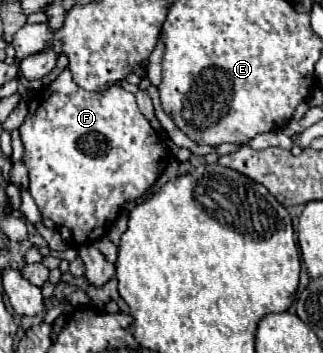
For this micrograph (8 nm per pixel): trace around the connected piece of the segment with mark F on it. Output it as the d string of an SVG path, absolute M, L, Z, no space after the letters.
M63 69L59 77L37 91L29 101L29 113L19 127L25 147L23 163L29 171L29 191L43 217L53 219L55 229L71 247L95 243L107 235L127 199L141 197L169 165L169 149L161 135L149 125L135 103L135 95L121 85L105 93L89 93L73 83L71 73Z

